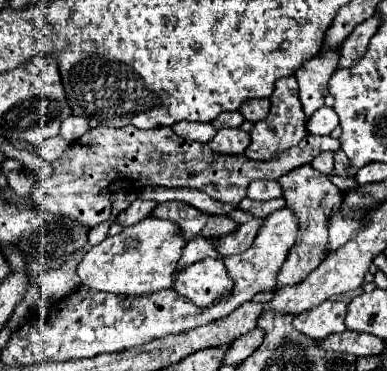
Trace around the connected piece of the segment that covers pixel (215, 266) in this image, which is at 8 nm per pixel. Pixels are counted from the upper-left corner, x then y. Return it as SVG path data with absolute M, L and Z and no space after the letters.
M205 258L201 262L193 262L193 266L185 266L185 268L177 270L173 274L173 290L197 306L209 306L215 298L229 294L231 288L233 288L233 282L227 276L223 260Z

